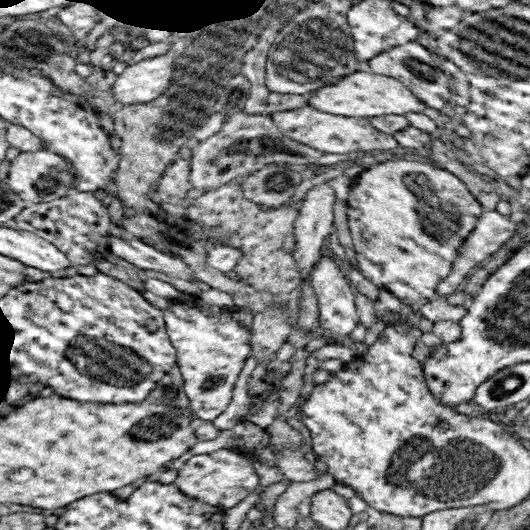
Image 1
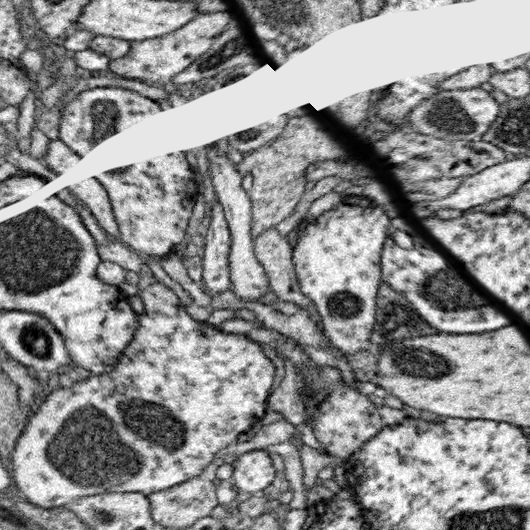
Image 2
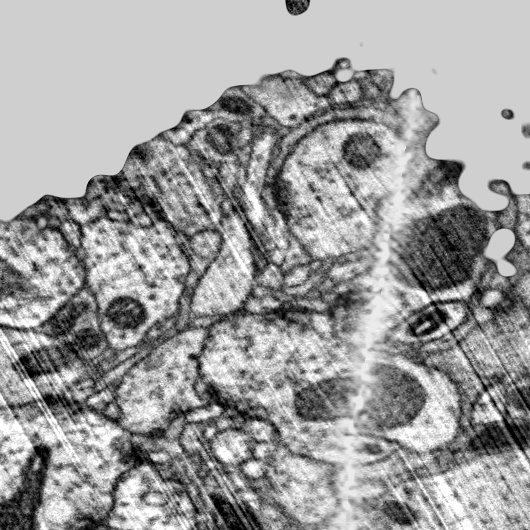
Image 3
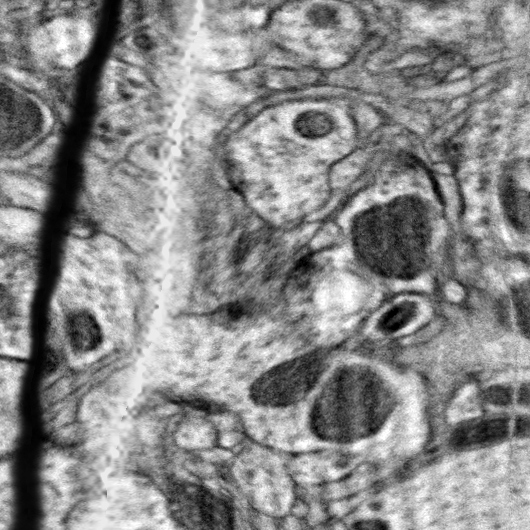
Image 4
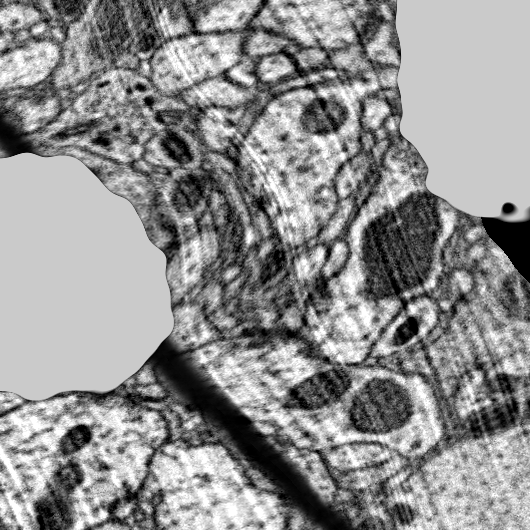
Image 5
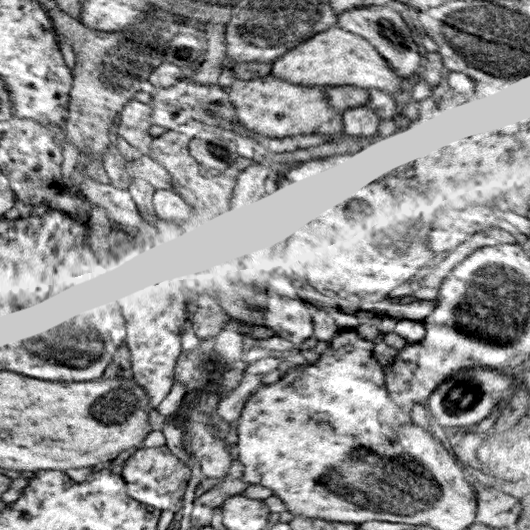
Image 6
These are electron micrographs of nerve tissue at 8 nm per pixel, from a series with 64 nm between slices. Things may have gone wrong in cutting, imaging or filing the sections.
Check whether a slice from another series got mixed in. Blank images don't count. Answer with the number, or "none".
none

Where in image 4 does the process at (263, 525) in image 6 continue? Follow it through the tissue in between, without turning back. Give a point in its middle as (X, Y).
(197, 433)

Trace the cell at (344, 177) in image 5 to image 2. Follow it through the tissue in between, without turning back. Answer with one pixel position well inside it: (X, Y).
(61, 159)

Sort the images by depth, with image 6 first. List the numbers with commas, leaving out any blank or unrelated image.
6, 1, 2, 3, 4, 5

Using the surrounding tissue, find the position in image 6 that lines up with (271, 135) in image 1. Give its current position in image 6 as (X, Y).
(220, 102)

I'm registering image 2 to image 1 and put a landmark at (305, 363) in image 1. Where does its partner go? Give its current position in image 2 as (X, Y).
(256, 319)

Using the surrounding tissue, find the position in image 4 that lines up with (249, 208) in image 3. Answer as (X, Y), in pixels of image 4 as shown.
(197, 193)

